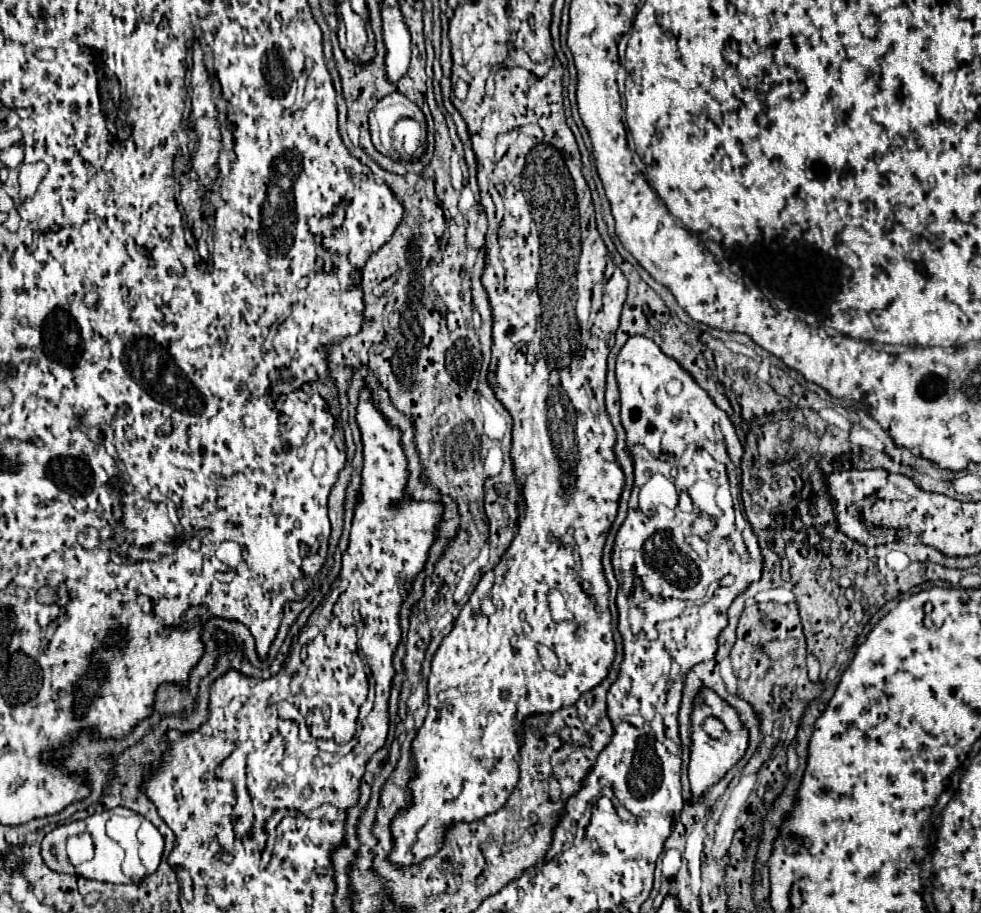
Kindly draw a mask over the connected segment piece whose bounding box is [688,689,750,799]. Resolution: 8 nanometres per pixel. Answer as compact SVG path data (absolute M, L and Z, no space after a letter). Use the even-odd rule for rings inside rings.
M700 689L696 699L694 699L694 707L692 707L692 715L690 715L690 723L692 723L692 729L690 729L690 739L692 739L692 747L690 747L690 762L688 767L688 778L690 782L690 788L692 795L696 799L700 799L712 785L716 785L740 759L742 755L746 753L748 749L748 729L744 727L738 711L728 703L724 701L720 695L716 695L712 689ZM706 717L716 717L724 723L724 737L726 741L720 741L720 739L712 739L704 729L702 729L702 721Z

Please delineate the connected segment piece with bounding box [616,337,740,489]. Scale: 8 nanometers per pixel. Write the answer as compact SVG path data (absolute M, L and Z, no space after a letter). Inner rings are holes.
M630 337L626 341L616 359L616 379L620 389L620 419L626 431L626 445L634 465L642 467L636 467L636 487L644 485L644 475L648 475L648 471L644 471L644 449L648 451L646 457L660 457L660 471L680 471L680 475L676 475L676 485L686 489L692 483L686 483L684 479L698 479L694 453L704 453L704 447L700 447L704 439L740 442L728 415L720 411L710 395L648 337Z

